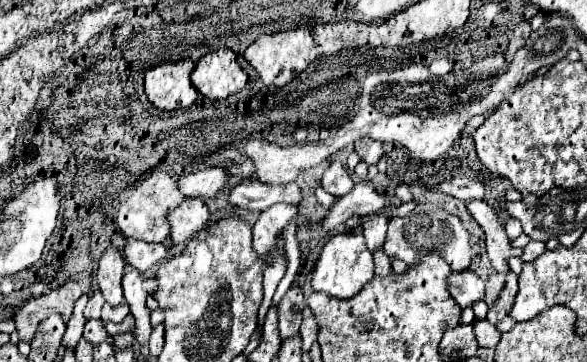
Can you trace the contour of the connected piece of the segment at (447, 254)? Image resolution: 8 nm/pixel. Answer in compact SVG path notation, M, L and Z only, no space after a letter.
M416 205L416 209L410 211L408 215L390 219L384 251L390 257L400 257L406 265L412 265L416 259L420 259L428 251L438 251L454 271L464 271L470 267L468 239L470 239L470 233L464 229L458 217L434 205Z

